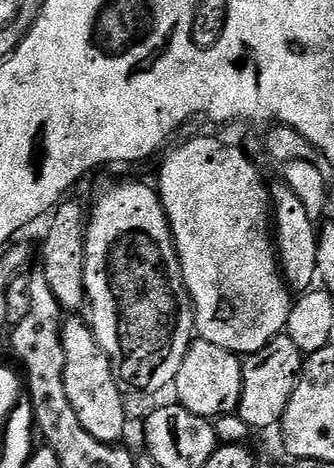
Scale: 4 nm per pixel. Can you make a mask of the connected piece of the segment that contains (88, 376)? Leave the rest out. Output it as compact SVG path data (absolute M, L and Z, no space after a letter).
M76 314L69 315L60 329L62 350L66 354L66 398L70 398L70 406L74 406L78 422L82 422L82 430L98 438L98 442L119 445L128 428L128 412L124 409L125 393L120 381L116 379L110 358L102 346L98 346L98 338L92 332L91 323L87 319L79 320L78 317Z

